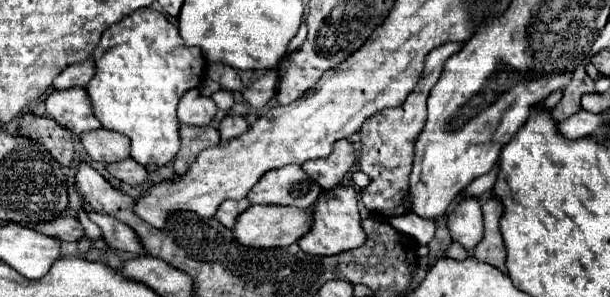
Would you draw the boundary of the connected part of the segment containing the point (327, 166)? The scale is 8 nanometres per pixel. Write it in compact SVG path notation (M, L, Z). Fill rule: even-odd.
M342 139L342 141L334 143L334 151L330 153L330 157L304 161L302 169L310 177L314 177L314 181L318 181L318 185L322 189L332 189L344 179L344 175L350 171L350 167L356 163L356 159L358 159L358 155L356 155L356 149L352 147L352 143Z

